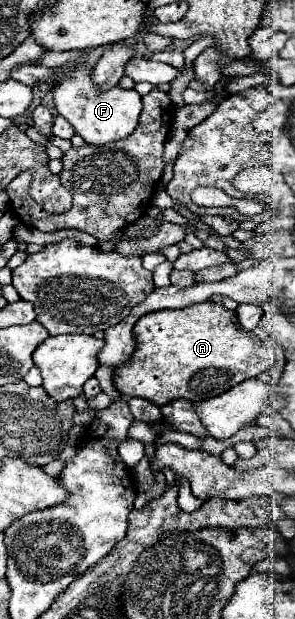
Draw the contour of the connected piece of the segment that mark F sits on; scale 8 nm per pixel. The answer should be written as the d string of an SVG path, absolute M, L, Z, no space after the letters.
M75 63L61 69L57 77L57 85L53 85L51 89L57 113L73 125L75 133L81 135L85 143L91 143L91 145L105 145L131 135L133 129L137 127L139 113L143 107L141 95L135 89L121 89L119 85L107 91L101 91L93 83L91 71L93 67L87 63Z

